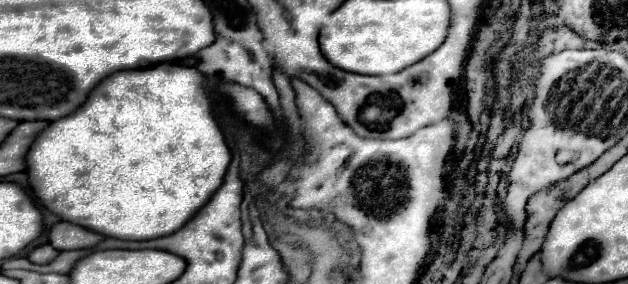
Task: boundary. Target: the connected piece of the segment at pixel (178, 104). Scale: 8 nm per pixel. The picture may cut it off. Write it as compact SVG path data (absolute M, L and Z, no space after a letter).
M158 64L152 68L144 68L144 70L122 70L122 72L108 76L106 80L102 80L92 90L92 94L84 102L84 106L80 106L76 112L72 112L72 116L50 122L50 126L36 136L36 140L30 148L28 168L26 168L34 194L50 212L58 214L62 220L80 224L84 228L90 228L90 230L110 236L110 238L152 240L152 238L162 238L162 236L168 236L168 234L180 230L212 198L216 188L220 188L220 184L224 182L228 164L230 164L230 150L226 146L226 140L222 138L222 130L218 128L218 124L212 116L212 106L210 106L206 88L222 88L222 96L236 98L236 116L243 116L247 121L256 125L256 128L260 128L262 132L270 132L274 128L274 116L268 112L268 108L264 108L264 100L260 100L260 96L256 96L256 92L252 92L252 88L240 88L240 84L224 84L220 80L208 80L200 70L188 68L182 64Z

